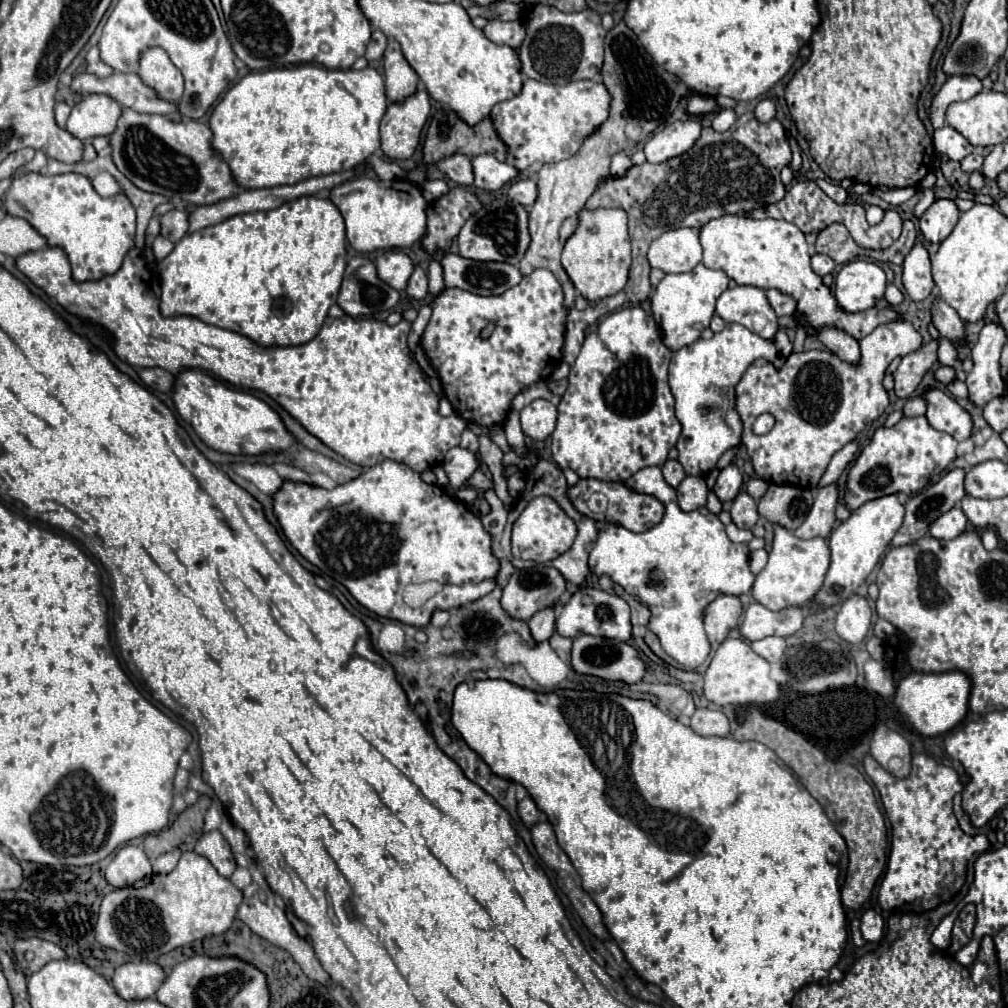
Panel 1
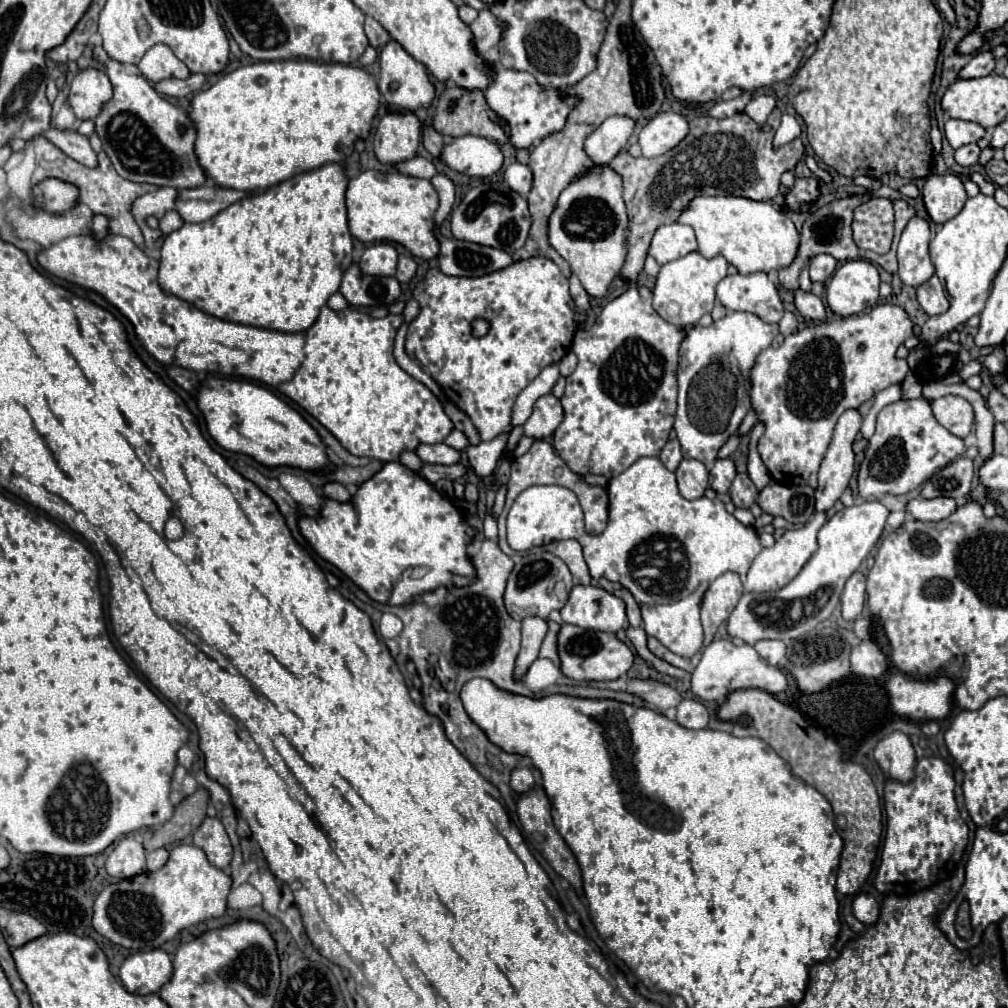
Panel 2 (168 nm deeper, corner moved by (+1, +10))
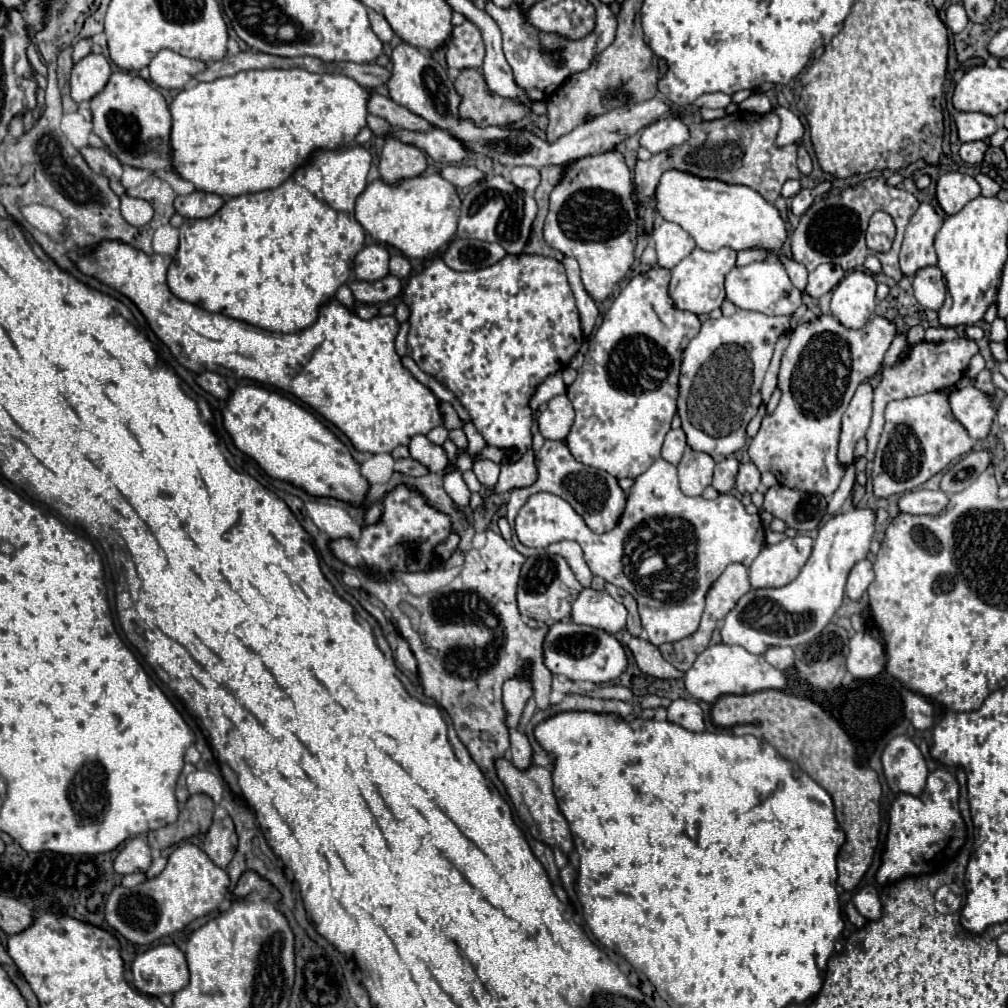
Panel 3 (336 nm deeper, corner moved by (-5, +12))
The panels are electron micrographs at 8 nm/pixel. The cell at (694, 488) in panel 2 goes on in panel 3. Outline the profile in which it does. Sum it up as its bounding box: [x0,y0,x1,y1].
[678,450,714,496]

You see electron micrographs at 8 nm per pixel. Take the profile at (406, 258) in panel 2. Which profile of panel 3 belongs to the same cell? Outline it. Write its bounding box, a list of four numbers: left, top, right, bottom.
[390,254,412,280]

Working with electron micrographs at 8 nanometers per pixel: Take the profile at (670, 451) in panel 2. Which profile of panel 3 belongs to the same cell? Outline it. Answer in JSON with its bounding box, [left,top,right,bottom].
[662,428,686,466]

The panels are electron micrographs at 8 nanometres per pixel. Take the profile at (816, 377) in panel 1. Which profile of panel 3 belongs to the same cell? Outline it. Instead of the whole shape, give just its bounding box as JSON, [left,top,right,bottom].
[748,316,898,496]

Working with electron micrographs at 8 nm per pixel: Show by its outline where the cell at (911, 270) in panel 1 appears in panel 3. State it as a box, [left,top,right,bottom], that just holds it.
[900,204,942,276]

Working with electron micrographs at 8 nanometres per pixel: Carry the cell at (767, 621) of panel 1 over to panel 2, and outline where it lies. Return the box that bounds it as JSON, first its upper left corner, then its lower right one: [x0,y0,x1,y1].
[726,502,888,646]

